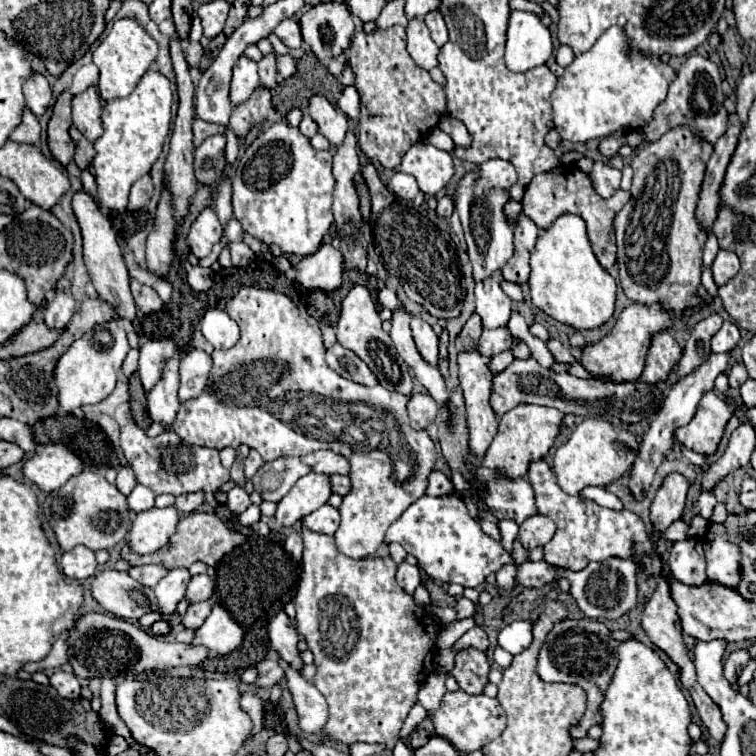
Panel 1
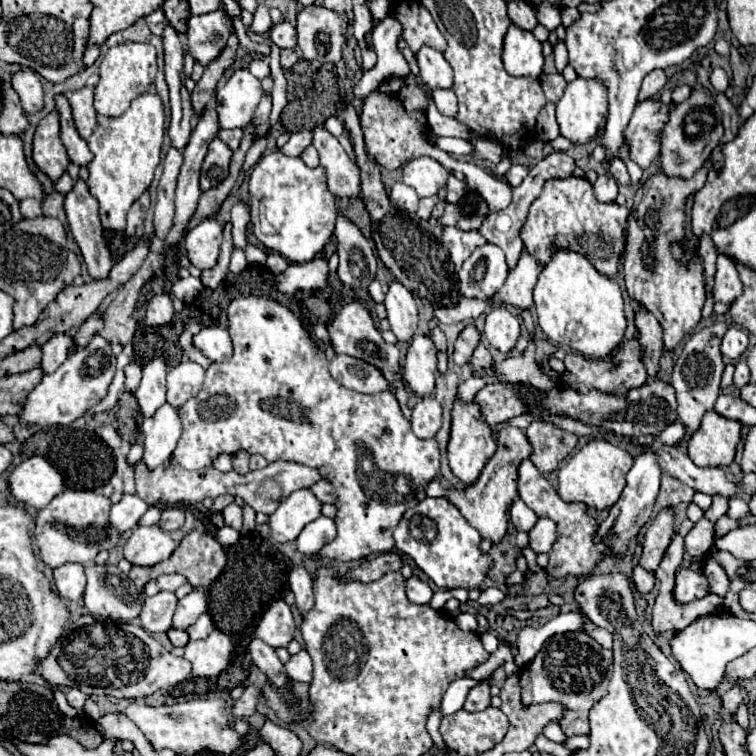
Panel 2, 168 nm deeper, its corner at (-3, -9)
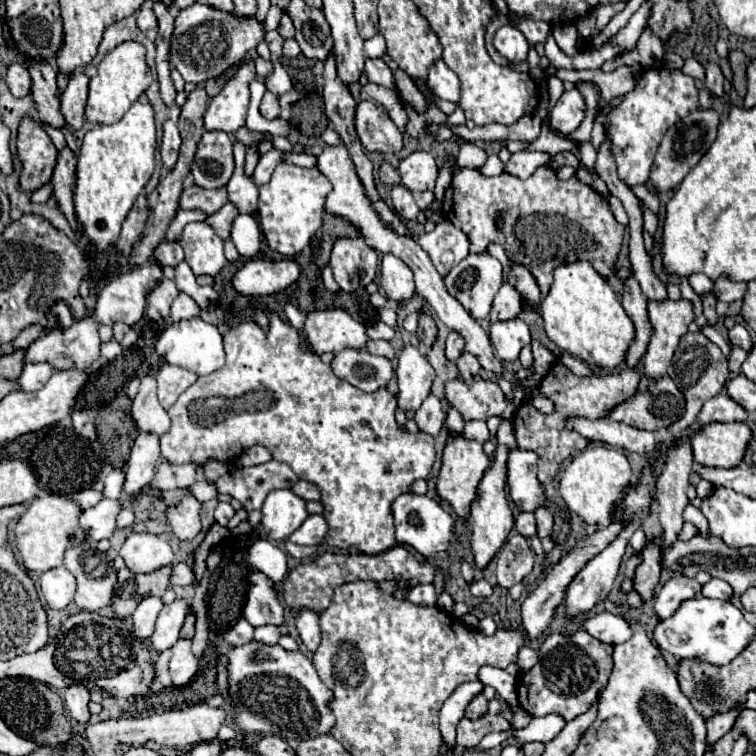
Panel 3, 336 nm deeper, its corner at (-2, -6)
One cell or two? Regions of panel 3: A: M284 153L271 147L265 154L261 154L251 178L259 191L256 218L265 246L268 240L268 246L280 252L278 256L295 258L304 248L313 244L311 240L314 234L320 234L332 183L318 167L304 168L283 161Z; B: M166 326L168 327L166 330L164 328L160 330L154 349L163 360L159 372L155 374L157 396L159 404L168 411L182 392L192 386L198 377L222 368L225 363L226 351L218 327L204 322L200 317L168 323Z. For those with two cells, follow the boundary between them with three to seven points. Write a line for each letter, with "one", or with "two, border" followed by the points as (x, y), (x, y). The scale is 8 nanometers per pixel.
A: two, border (283, 161), (270, 173), (269, 179), (258, 187)
B: two, border (163, 362), (186, 367), (198, 376)

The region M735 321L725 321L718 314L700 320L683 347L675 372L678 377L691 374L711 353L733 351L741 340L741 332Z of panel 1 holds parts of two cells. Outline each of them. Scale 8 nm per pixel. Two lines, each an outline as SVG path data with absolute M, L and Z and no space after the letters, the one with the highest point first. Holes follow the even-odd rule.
M711 314L696 324L683 347L681 360L677 362L675 372L678 377L691 374L694 369L707 360L711 354L711 339L720 330L723 322L725 320L720 315Z
M725 321L710 342L711 353L733 351L741 340L741 332L735 321Z

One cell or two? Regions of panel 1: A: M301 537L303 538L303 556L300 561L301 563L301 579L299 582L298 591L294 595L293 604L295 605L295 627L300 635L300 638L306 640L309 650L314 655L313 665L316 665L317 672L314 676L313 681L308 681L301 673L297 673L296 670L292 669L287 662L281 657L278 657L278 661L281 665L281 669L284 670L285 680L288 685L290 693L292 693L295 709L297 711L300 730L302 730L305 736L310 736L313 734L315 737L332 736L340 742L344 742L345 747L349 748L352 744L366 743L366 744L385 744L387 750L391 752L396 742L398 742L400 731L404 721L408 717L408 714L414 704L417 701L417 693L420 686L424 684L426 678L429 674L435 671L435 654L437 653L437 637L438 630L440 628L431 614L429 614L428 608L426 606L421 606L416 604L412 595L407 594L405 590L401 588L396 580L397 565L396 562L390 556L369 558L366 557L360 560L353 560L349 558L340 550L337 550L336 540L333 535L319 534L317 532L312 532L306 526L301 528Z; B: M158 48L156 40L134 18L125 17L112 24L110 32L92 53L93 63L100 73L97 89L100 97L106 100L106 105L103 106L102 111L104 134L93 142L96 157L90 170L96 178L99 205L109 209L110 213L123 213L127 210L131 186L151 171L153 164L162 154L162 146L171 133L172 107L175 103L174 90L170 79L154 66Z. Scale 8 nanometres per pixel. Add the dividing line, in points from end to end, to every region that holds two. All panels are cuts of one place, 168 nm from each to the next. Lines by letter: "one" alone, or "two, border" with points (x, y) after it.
A: two, border (312, 681), (327, 704), (328, 717), (322, 731), (324, 735)
B: two, border (153, 66), (141, 76), (128, 95), (106, 101)

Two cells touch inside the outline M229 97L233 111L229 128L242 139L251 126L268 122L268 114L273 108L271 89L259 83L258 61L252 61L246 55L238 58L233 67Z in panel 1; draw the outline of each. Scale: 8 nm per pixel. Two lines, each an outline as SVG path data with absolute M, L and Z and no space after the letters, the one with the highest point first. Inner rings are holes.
M246 55L240 56L233 67L232 82L229 86L233 107L248 101L259 84L258 61L252 61Z
M259 84L248 101L233 107L229 128L238 139L242 139L251 126L268 122L267 118L271 108L273 108L271 89Z

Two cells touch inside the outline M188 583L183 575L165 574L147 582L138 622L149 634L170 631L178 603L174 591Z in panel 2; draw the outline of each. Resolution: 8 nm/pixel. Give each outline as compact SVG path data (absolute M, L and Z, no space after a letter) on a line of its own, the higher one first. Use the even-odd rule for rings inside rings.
M160 575L156 579L147 582L147 586L144 587L144 596L157 595L157 593L163 591L174 592L179 587L182 587L182 585L185 585L185 583L188 583L188 581L183 575Z
M159 592L157 595L144 596L138 622L149 634L170 631L173 614L178 603L174 592Z

